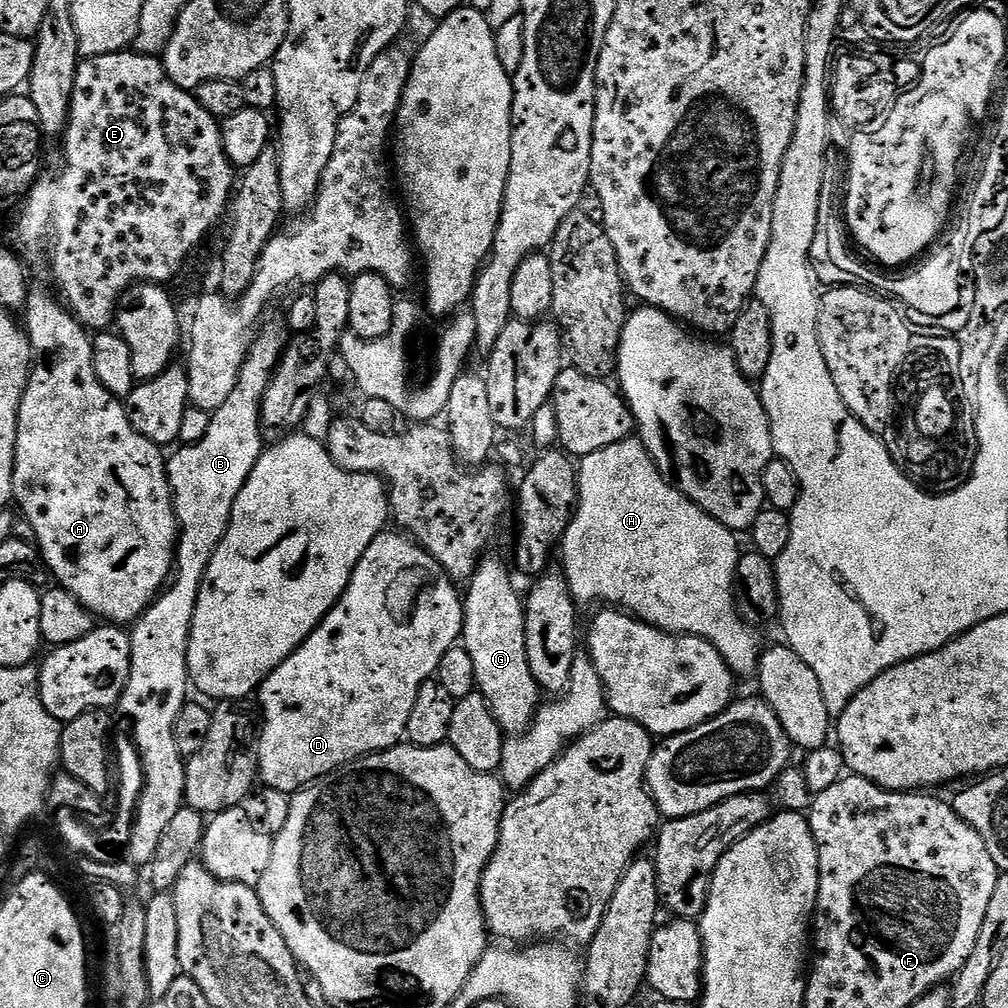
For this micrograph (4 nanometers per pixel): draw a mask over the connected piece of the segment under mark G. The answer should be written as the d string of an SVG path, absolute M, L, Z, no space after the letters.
M489 555L467 581L464 601L464 631L462 647L474 662L476 692L490 706L500 729L516 738L528 731L536 710L542 703L542 693L530 674L526 658L526 622L524 600L516 593L516 584L508 568L498 557Z

